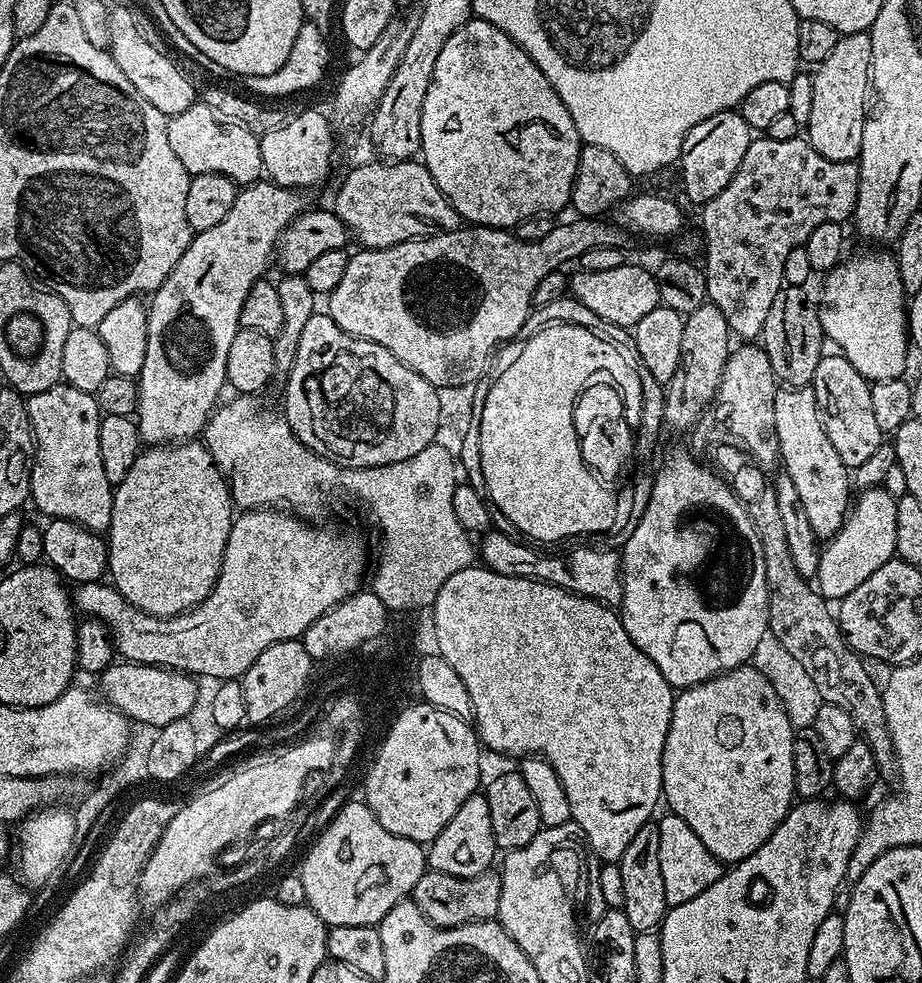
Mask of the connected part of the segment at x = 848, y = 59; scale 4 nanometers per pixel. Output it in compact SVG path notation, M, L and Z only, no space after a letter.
M868 32L841 35L834 51L815 65L812 76L814 106L806 125L806 139L814 150L818 150L818 154L822 154L822 158L844 162L859 157L864 118L870 104L871 75L872 37Z

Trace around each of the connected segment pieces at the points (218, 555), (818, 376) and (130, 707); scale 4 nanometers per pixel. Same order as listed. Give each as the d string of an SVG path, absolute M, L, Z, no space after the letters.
M177 442L174 444L157 444L145 447L134 462L134 466L130 466L130 474L126 474L126 478L122 478L122 482L115 485L112 494L112 513L110 514L110 526L106 533L106 543L108 545L107 575L110 577L114 587L133 606L138 610L142 610L148 616L177 616L183 612L188 612L191 608L196 607L197 604L201 604L216 584L216 579L222 566L224 551L226 550L226 542L230 538L233 519L234 505L228 481L214 462L207 444L203 442Z
M826 354L814 369L810 387L814 390L822 430L826 430L826 438L830 438L834 450L838 450L838 458L842 458L850 470L862 466L862 462L868 461L874 450L878 450L878 446L886 440L886 433L874 419L874 409L870 403L872 384L865 376L858 374L854 366L850 366L846 357Z
M113 662L105 672L99 673L98 680L100 680L99 695L109 706L128 717L129 721L136 723L137 720L140 724L149 724L152 730L159 730L170 722L185 719L189 715L188 711L196 704L197 681L189 673L174 668L161 668L159 664Z

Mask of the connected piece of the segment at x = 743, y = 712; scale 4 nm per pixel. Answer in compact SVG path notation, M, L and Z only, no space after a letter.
M753 666L731 668L729 672L723 672L720 676L696 684L693 688L683 689L672 701L670 730L666 734L666 746L662 754L662 786L664 787L662 800L665 805L668 803L667 811L671 815L682 818L682 822L686 822L686 826L690 826L690 830L694 830L694 834L702 838L702 846L706 846L706 850L710 850L710 854L714 854L725 865L731 866L739 860L745 860L747 856L754 854L754 850L758 850L758 846L762 846L762 842L770 838L770 834L774 834L774 830L786 818L786 814L797 799L794 786L793 735L794 729L791 722L787 720L786 710L783 709L774 686L759 669Z

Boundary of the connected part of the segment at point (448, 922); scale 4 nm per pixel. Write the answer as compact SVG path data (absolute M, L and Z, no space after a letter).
M425 870L422 878L418 878L410 898L432 924L437 924L439 928L453 928L475 920L496 920L498 898L502 898L502 882L492 870L474 878L460 878L454 874Z

